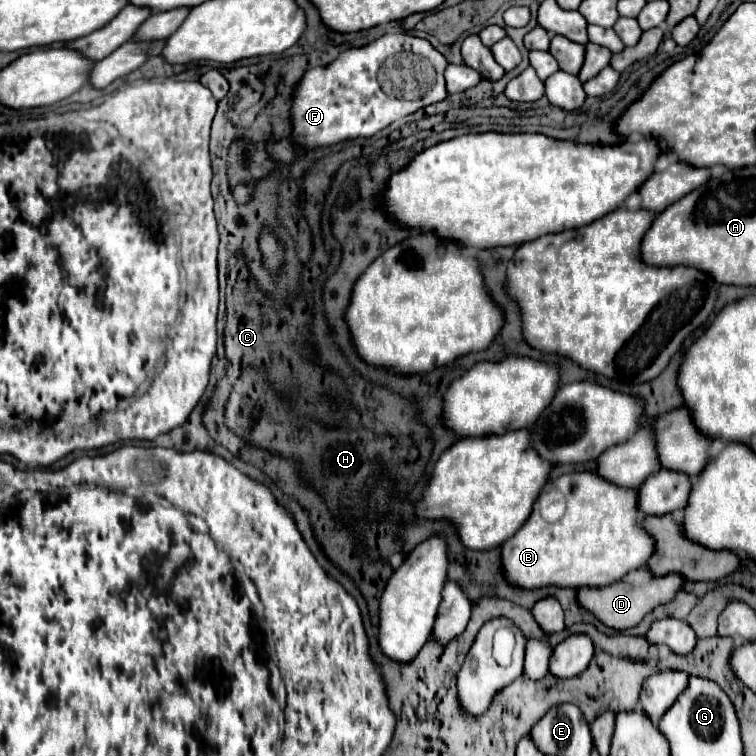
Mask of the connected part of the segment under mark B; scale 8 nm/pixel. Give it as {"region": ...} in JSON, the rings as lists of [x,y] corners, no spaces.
{"region":[[[594,471],[572,472],[572,474],[564,474],[558,480],[548,482],[541,490],[538,498],[534,503],[534,510],[532,516],[526,520],[526,524],[512,536],[508,538],[500,548],[500,564],[502,564],[502,574],[506,578],[506,582],[514,588],[520,590],[536,590],[536,588],[548,588],[548,586],[558,586],[558,588],[604,588],[604,584],[612,584],[616,580],[620,580],[624,574],[636,570],[636,568],[644,568],[644,564],[648,562],[648,556],[652,556],[652,538],[646,532],[640,532],[642,528],[638,526],[638,516],[640,512],[636,510],[636,490],[630,488],[618,488],[610,482],[606,482],[600,478]]]}

